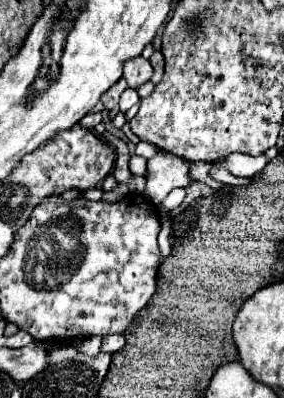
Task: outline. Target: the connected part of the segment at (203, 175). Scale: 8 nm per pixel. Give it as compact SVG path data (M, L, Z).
M198 161L198 164L197 162L191 163L189 175L196 181L209 183L209 185L213 185L215 189L219 189L219 187L221 187L221 183L215 183L209 175L211 167L212 163L205 163L202 161Z

